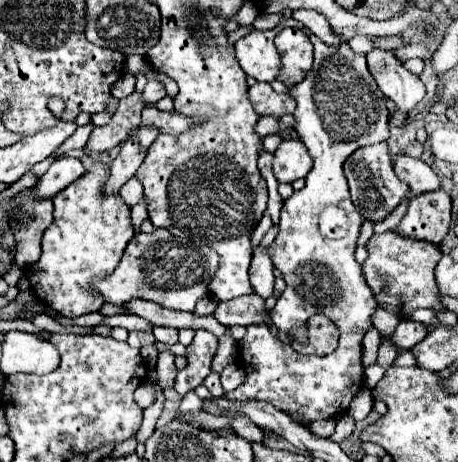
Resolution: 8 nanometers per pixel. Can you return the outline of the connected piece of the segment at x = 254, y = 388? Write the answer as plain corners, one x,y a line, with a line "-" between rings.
291,20
291,28
305,32
315,46
313,70
301,84
289,90
297,102
293,128
307,146
313,168
305,178
305,188
283,202
279,234
269,246
273,266
281,270
287,284
273,314
325,314
339,328
339,346
327,356
305,356
271,334
267,324
247,326
239,342
245,382
227,392
225,398
233,402
271,402
295,422
299,422
299,416
303,422
315,422
343,414
353,396
363,388
363,374
359,374
363,336
373,326
371,318
377,302
365,282
361,264
355,260
363,218
349,198
343,162
357,148
389,138
389,112
363,54
355,54
345,42
339,48
323,44
297,20

